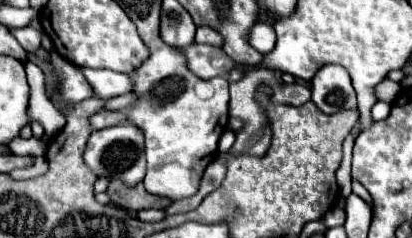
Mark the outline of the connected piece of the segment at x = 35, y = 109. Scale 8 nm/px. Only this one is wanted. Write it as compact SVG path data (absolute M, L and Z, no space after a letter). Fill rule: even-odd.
M26 61L24 63L28 85L30 85L30 101L28 101L28 117L30 121L38 121L48 135L56 135L64 127L64 115L60 115L50 103L44 91L44 73L38 65Z

